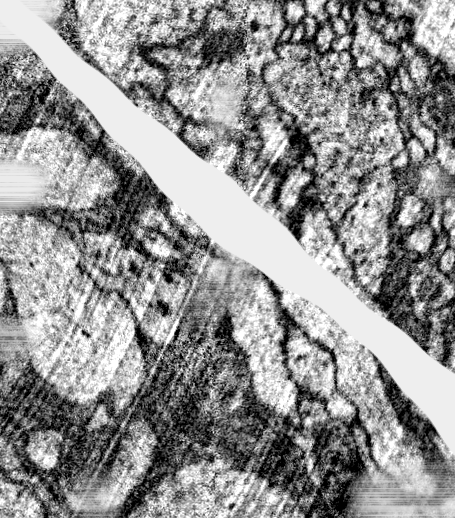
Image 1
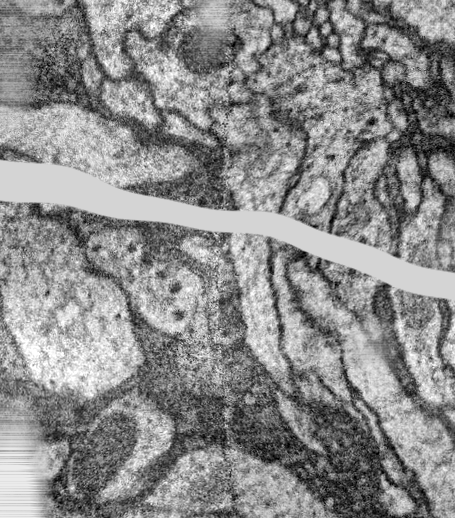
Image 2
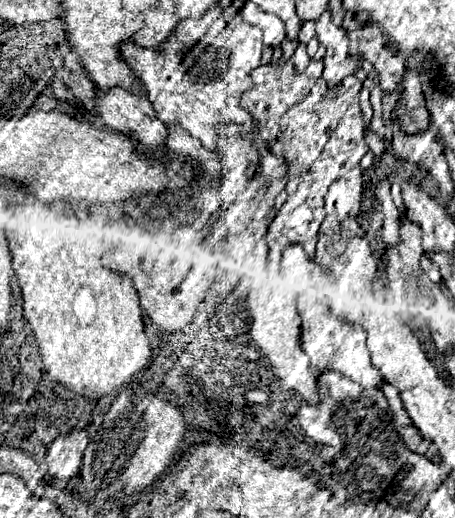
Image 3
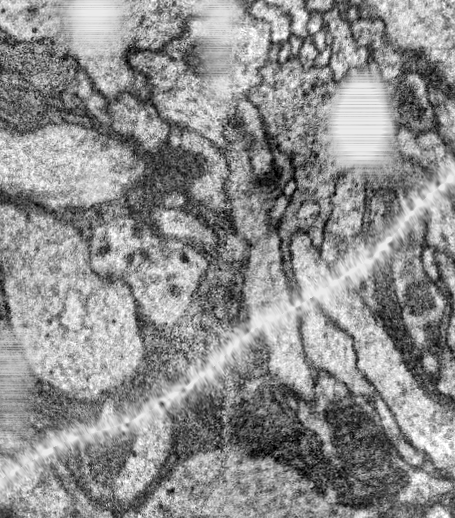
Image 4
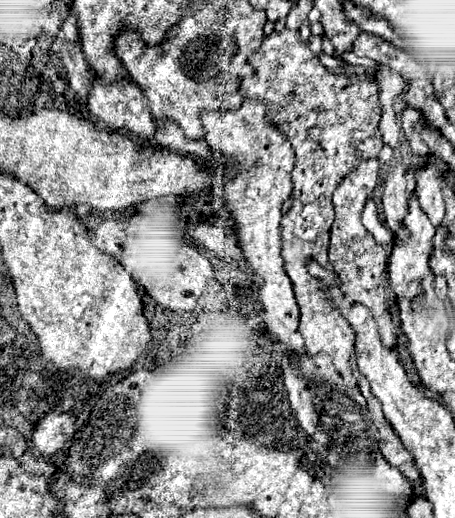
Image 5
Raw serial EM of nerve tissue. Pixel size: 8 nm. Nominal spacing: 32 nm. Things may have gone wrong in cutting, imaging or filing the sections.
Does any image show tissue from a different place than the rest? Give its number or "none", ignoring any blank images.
none

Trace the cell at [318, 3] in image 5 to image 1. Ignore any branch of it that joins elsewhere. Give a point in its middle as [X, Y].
[369, 47]

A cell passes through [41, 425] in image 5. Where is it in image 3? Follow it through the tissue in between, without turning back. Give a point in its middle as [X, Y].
[65, 454]

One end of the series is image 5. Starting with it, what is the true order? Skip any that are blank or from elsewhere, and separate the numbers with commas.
5, 2, 3, 4, 1

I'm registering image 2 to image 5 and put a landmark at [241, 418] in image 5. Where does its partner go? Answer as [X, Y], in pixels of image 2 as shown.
[235, 428]

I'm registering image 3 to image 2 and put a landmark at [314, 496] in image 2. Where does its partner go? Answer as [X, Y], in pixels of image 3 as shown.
[324, 490]

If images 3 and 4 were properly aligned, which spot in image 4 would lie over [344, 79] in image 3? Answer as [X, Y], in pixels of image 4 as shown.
[350, 71]

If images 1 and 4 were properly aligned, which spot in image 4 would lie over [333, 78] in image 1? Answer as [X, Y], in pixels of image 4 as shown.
[313, 96]

